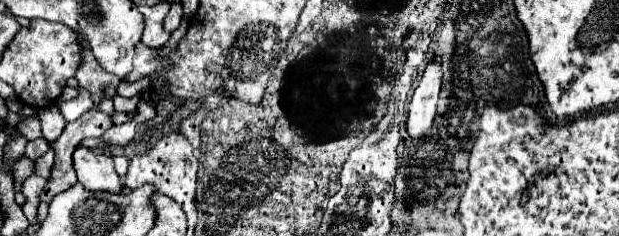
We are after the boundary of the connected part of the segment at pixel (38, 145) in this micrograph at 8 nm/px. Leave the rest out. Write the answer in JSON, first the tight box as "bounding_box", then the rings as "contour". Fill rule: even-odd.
{"bounding_box":[25,137,50,161],"contour":[[[40,137],[27,143],[25,148],[25,156],[27,156],[29,159],[33,161],[36,161],[49,149],[50,144],[43,137]]]}

